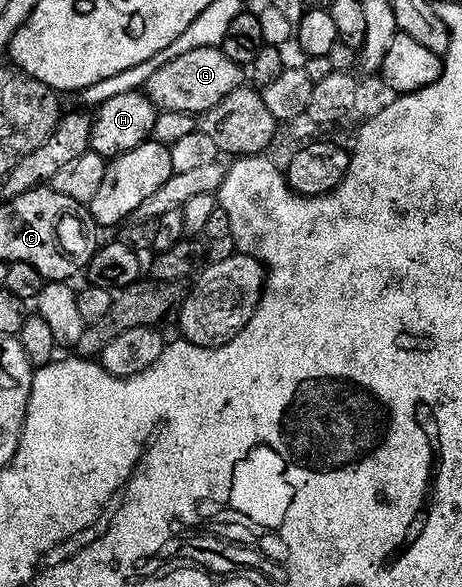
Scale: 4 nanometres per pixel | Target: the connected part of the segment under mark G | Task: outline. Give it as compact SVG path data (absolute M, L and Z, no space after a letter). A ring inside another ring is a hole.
M221 47L188 50L188 54L160 66L160 70L152 74L152 78L146 80L144 94L155 108L163 112L180 111L198 118L214 106L219 106L233 91L243 87L242 72L244 76L243 65L232 62Z

